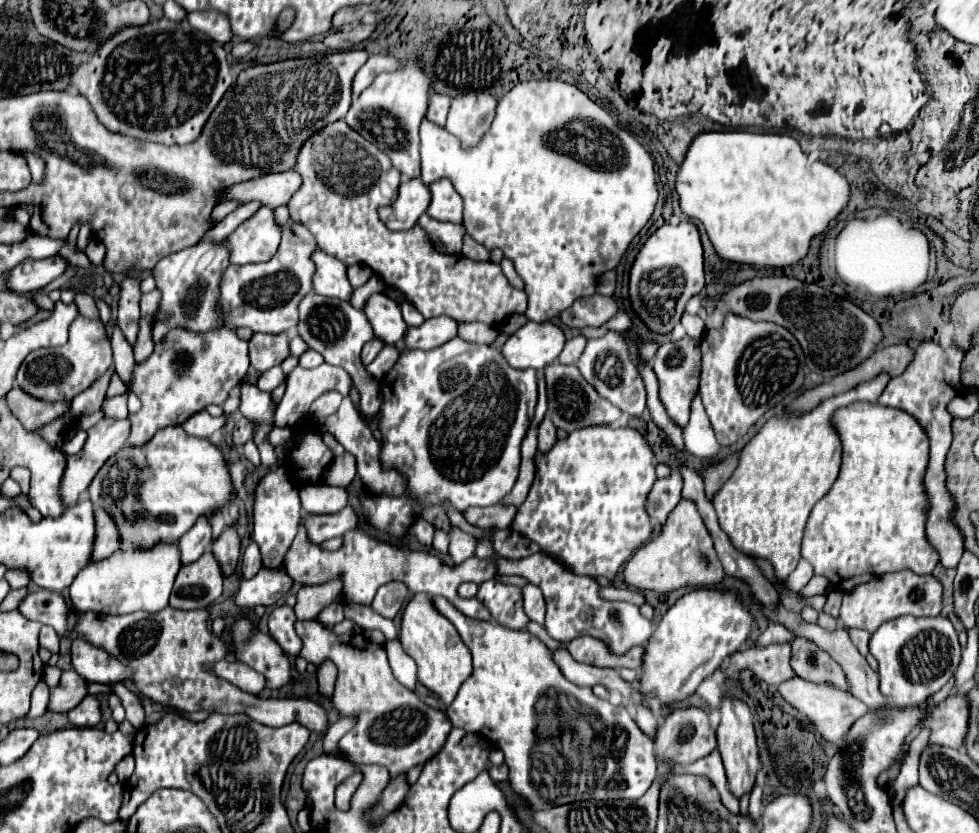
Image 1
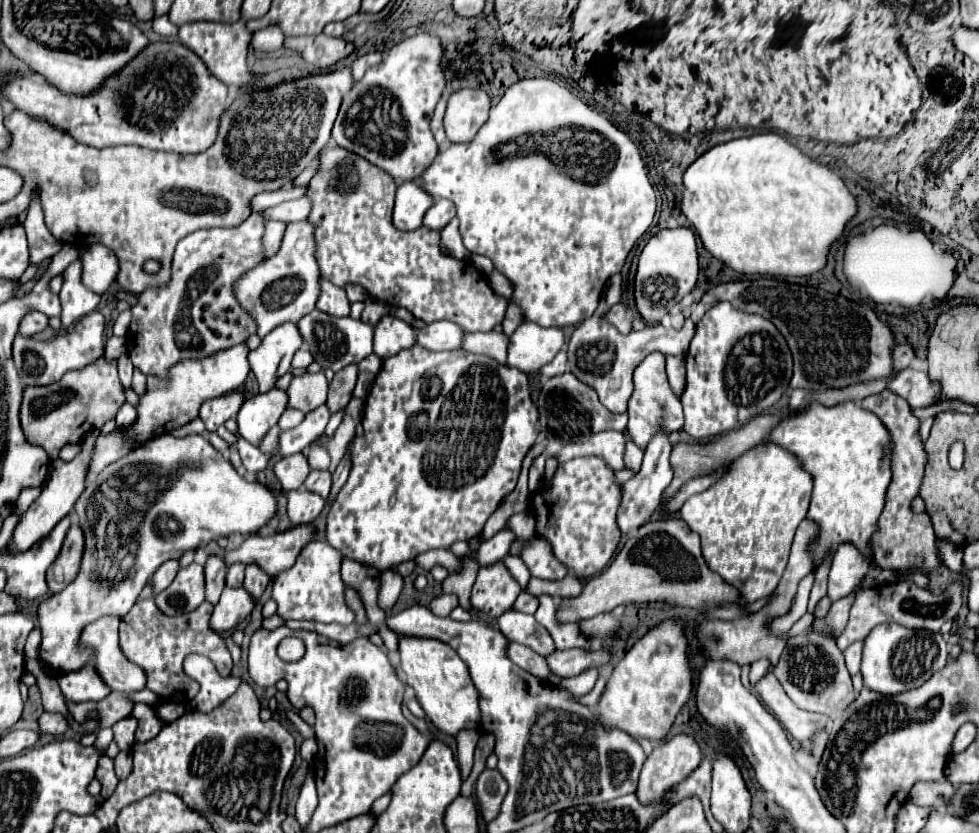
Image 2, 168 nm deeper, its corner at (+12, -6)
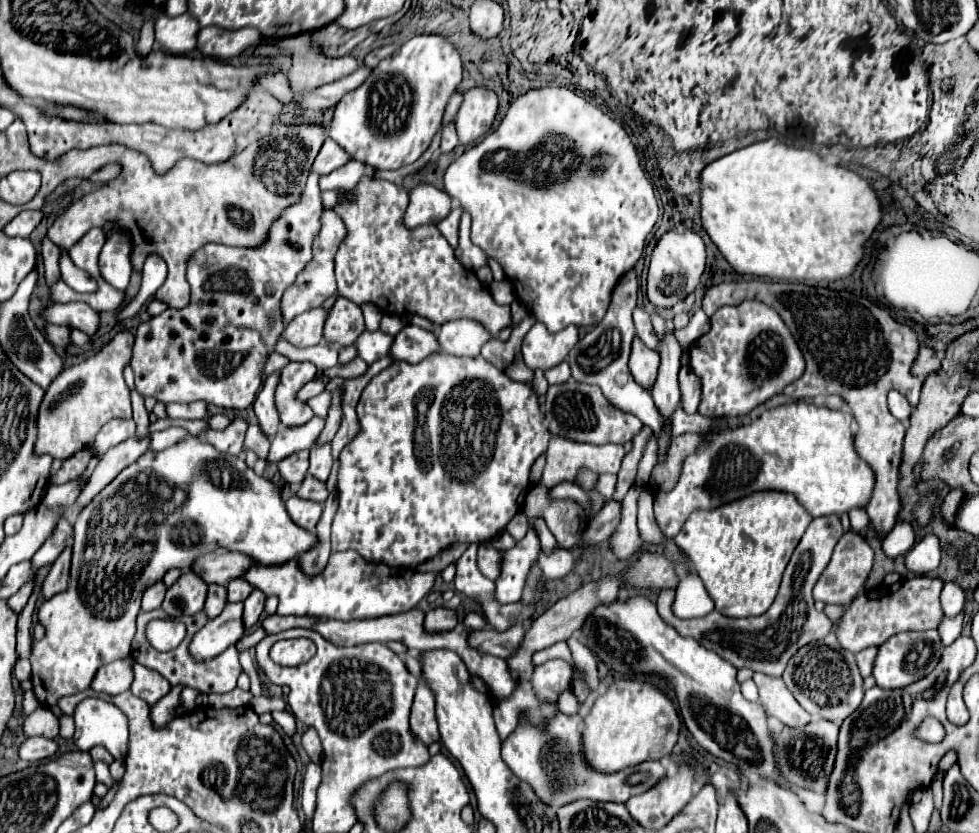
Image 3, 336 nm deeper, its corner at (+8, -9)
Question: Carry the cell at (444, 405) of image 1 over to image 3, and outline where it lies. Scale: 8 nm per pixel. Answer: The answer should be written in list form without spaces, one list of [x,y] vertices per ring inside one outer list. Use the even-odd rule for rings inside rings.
[[[433,353],[431,357],[423,359],[417,365],[395,361],[391,367],[383,369],[367,383],[355,411],[359,417],[359,433],[343,447],[339,455],[339,475],[337,475],[339,509],[331,527],[331,551],[353,549],[367,561],[385,563],[391,567],[417,567],[419,563],[435,557],[437,553],[441,553],[443,549],[455,543],[479,545],[495,539],[505,529],[505,525],[521,511],[525,493],[529,491],[531,467],[547,451],[549,437],[551,437],[549,431],[543,427],[543,419],[541,419],[543,413],[539,409],[535,391],[529,385],[521,385],[519,381],[505,377],[505,373],[489,365],[489,361],[485,361],[483,357],[455,357],[447,353]],[[473,381],[475,381],[475,389],[469,389]],[[445,401],[447,401],[447,413],[445,413]]]

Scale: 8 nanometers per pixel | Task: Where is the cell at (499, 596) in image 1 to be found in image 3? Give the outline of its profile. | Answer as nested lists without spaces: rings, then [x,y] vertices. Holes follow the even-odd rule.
[[[529,527],[529,533],[515,543],[513,549],[505,551],[505,563],[503,563],[503,573],[495,581],[495,597],[499,603],[517,603],[521,599],[521,591],[529,573],[531,563],[539,557],[541,545],[539,545],[539,535],[535,527]]]

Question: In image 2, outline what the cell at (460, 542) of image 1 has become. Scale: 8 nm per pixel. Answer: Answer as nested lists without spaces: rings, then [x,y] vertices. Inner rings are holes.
[[[463,554],[461,560],[463,560],[463,564],[461,564],[459,572],[457,574],[449,574],[443,580],[443,592],[457,594],[459,596],[459,606],[465,608],[465,610],[469,610],[469,612],[473,612],[475,608],[469,602],[469,594],[471,594],[471,586],[475,582],[479,564],[473,558],[469,558],[469,554]]]

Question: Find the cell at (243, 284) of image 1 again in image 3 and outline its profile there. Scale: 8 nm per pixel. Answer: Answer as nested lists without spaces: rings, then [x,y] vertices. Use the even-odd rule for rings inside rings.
[[[323,211],[321,223],[323,223],[321,231],[319,231],[319,235],[315,237],[315,243],[313,243],[313,261],[299,273],[297,281],[283,295],[281,309],[283,309],[283,319],[285,321],[291,321],[293,317],[297,317],[303,311],[321,307],[337,289],[335,287],[335,273],[333,273],[333,259],[335,259],[335,253],[337,253],[341,241],[345,239],[345,223],[341,221],[341,217],[337,217],[335,211]]]

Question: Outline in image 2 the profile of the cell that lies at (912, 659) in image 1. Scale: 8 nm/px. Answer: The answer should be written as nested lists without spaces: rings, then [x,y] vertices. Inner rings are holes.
[[[901,624],[875,626],[863,642],[861,674],[865,688],[893,696],[905,690],[913,690],[927,682],[935,672],[947,664],[947,642],[939,632],[905,628]]]

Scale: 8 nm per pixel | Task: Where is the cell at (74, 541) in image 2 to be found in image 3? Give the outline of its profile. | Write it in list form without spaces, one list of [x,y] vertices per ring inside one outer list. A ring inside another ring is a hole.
[[[67,547],[67,549],[57,557],[57,561],[53,563],[53,567],[51,567],[47,579],[43,581],[43,585],[41,585],[43,599],[53,597],[55,593],[59,593],[61,589],[67,587],[67,581],[69,581],[69,567],[71,567],[71,547]]]

